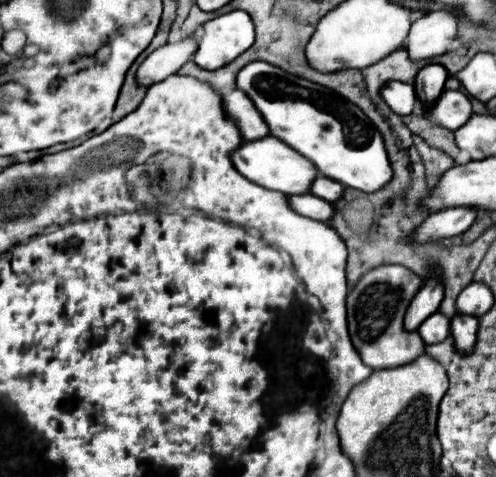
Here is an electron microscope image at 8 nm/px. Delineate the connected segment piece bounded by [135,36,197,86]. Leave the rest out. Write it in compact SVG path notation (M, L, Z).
M193 36L185 38L181 42L165 44L161 48L157 48L137 68L137 72L135 72L137 86L153 86L157 82L163 82L165 78L175 74L195 50L197 50L197 42Z

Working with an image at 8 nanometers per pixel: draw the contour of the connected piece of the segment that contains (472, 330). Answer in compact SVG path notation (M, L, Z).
M455 314L451 322L451 336L455 340L455 350L459 354L469 354L477 342L477 318Z

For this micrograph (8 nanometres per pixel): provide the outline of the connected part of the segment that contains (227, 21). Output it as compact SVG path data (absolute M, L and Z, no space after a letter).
M243 10L221 14L203 24L203 38L195 54L195 62L203 70L217 70L233 62L239 54L251 48L255 40L253 22Z

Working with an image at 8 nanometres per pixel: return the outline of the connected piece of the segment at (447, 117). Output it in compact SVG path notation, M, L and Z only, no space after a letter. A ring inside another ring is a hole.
M445 90L443 96L439 98L439 104L435 104L433 112L429 112L427 116L437 120L447 130L457 130L471 118L471 114L473 114L471 102L463 92Z

